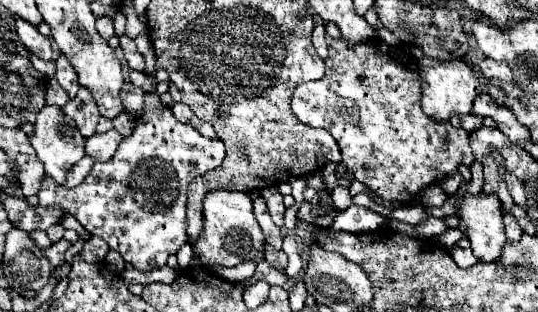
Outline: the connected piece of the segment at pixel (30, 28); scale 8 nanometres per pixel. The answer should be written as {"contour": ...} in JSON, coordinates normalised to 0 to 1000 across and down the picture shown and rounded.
{"contour":[[[30,54],[30,93],[33,93],[33,119],[37,119],[41,144],[45,144],[59,176],[67,176],[67,183],[74,183],[74,189],[82,189],[82,196],[93,196],[93,189],[97,189],[100,170],[97,170],[93,125],[82,119],[82,112],[74,112],[74,99],[71,99],[63,80],[56,80],[56,74],[48,74],[45,61],[33,61],[33,54]]]}

